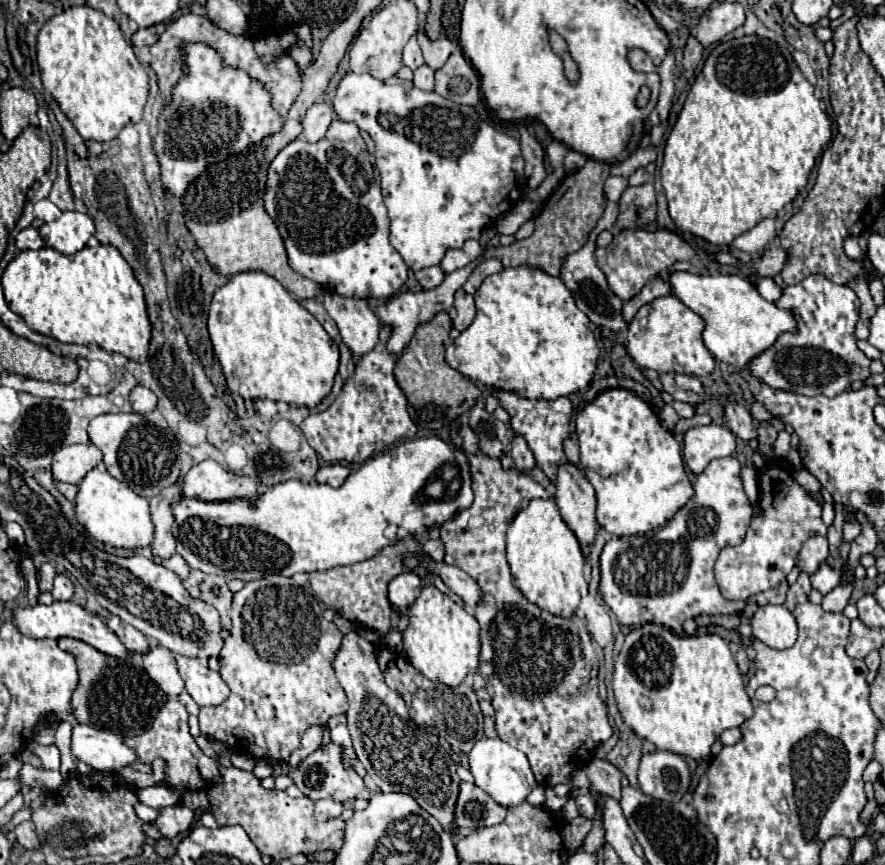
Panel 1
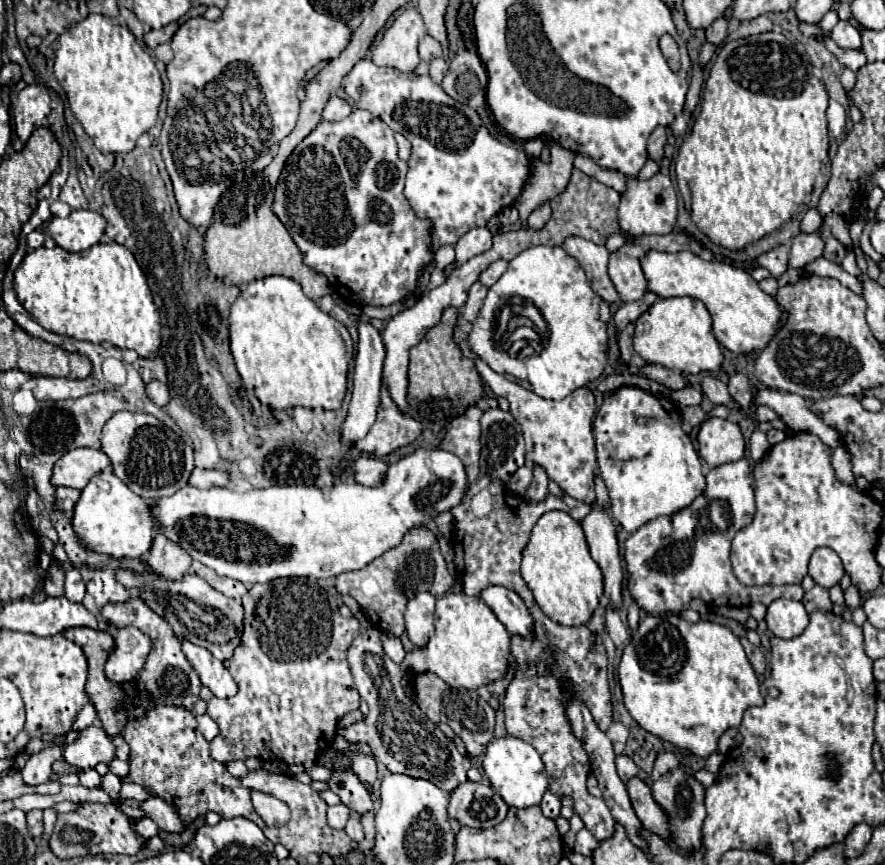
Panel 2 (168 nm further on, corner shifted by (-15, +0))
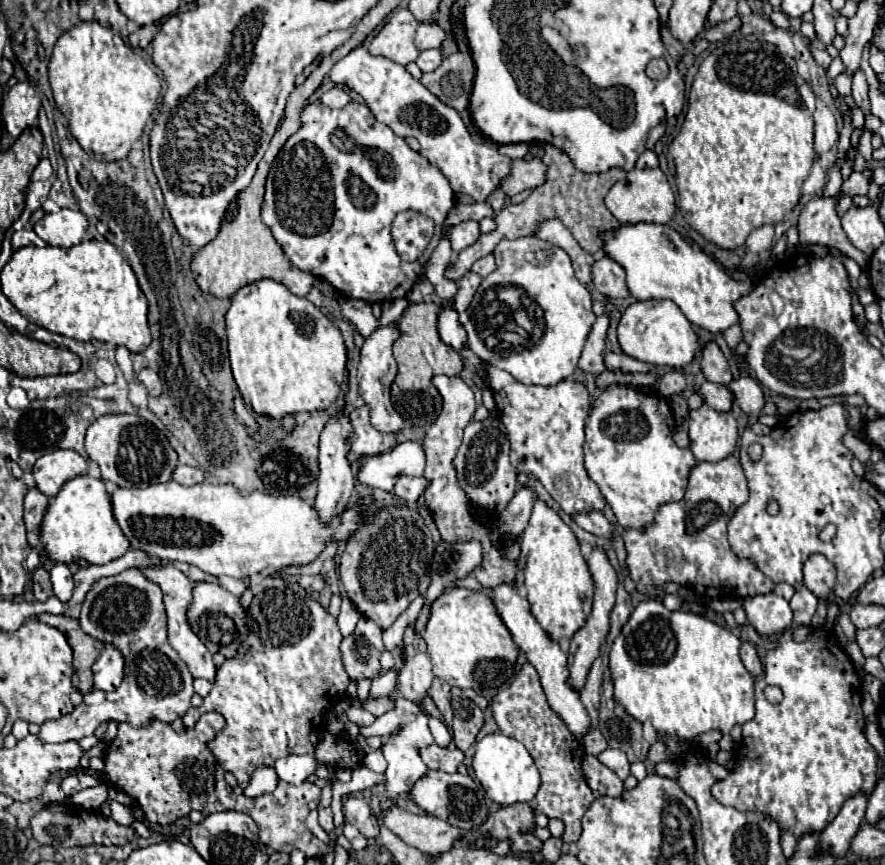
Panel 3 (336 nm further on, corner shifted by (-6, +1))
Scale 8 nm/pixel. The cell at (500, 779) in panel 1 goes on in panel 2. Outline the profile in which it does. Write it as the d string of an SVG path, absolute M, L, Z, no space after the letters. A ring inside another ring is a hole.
M504 736L496 738L486 746L484 754L484 774L490 780L492 788L502 796L502 800L508 806L514 808L530 808L540 804L544 792L548 790L548 774L544 770L544 764L540 760L540 754L536 748L520 738Z

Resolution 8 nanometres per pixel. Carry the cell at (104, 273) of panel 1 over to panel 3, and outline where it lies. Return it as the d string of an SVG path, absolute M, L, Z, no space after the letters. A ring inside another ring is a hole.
M81 241L69 249L63 247L21 247L17 249L1 271L1 289L5 297L27 317L31 323L45 327L51 333L59 333L77 341L105 341L111 345L123 345L131 353L141 353L151 343L147 325L147 299L137 285L137 277L125 257L109 241Z

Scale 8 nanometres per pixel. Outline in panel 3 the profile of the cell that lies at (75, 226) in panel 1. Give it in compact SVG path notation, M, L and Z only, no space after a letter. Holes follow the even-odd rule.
M61 209L59 213L47 213L35 223L35 233L49 245L73 247L81 241L89 221L79 209Z

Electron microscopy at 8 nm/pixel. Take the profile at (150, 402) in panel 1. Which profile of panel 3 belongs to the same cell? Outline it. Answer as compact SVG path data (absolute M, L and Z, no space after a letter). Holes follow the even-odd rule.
M145 367L141 373L139 373L139 381L149 389L149 395L151 397L159 397L161 395L161 379L159 379L159 375L157 375L157 371L155 369L149 369L149 367Z

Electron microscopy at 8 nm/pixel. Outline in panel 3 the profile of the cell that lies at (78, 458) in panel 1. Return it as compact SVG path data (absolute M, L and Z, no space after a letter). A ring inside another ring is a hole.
M67 449L47 453L39 457L33 465L35 487L47 497L55 497L65 481L85 473L87 473L87 461L79 453Z

